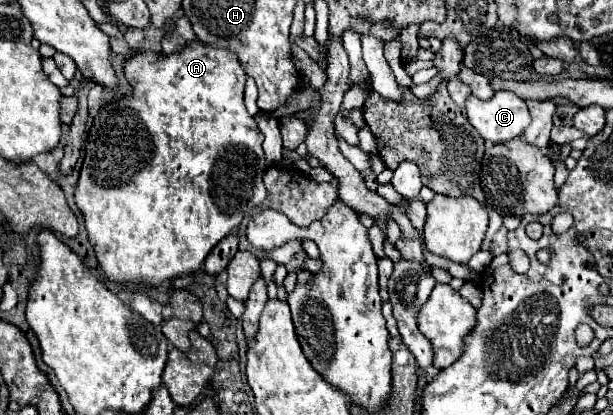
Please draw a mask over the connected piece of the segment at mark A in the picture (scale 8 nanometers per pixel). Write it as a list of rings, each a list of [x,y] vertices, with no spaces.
[[[189,42],[181,54],[171,54],[171,56],[155,54],[155,52],[139,52],[137,56],[133,56],[125,62],[125,74],[133,86],[133,92],[127,98],[113,100],[111,104],[103,106],[101,112],[97,114],[97,118],[91,126],[87,144],[85,144],[85,158],[83,158],[81,176],[79,176],[77,190],[75,190],[75,202],[77,202],[77,208],[83,212],[89,242],[91,242],[95,256],[97,256],[103,272],[107,274],[107,278],[117,284],[147,284],[151,288],[157,288],[171,278],[187,276],[187,274],[193,274],[195,270],[199,270],[203,266],[205,258],[209,256],[209,252],[225,236],[229,236],[233,230],[237,230],[237,226],[241,224],[241,220],[247,214],[251,214],[257,206],[263,204],[263,200],[267,196],[265,184],[263,184],[263,170],[267,170],[267,160],[265,160],[265,152],[261,146],[263,134],[261,134],[255,118],[247,114],[245,104],[243,104],[247,76],[233,52],[229,52],[225,48],[209,46],[203,42]]]

